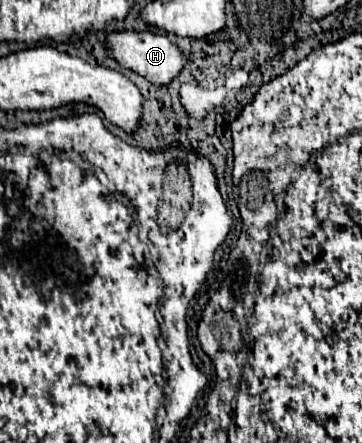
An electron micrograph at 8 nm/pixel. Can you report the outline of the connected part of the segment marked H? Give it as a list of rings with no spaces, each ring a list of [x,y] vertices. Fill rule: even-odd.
[[[117,32],[107,36],[109,56],[113,56],[123,68],[129,68],[149,80],[153,86],[169,86],[187,66],[185,54],[163,34],[151,32]]]

